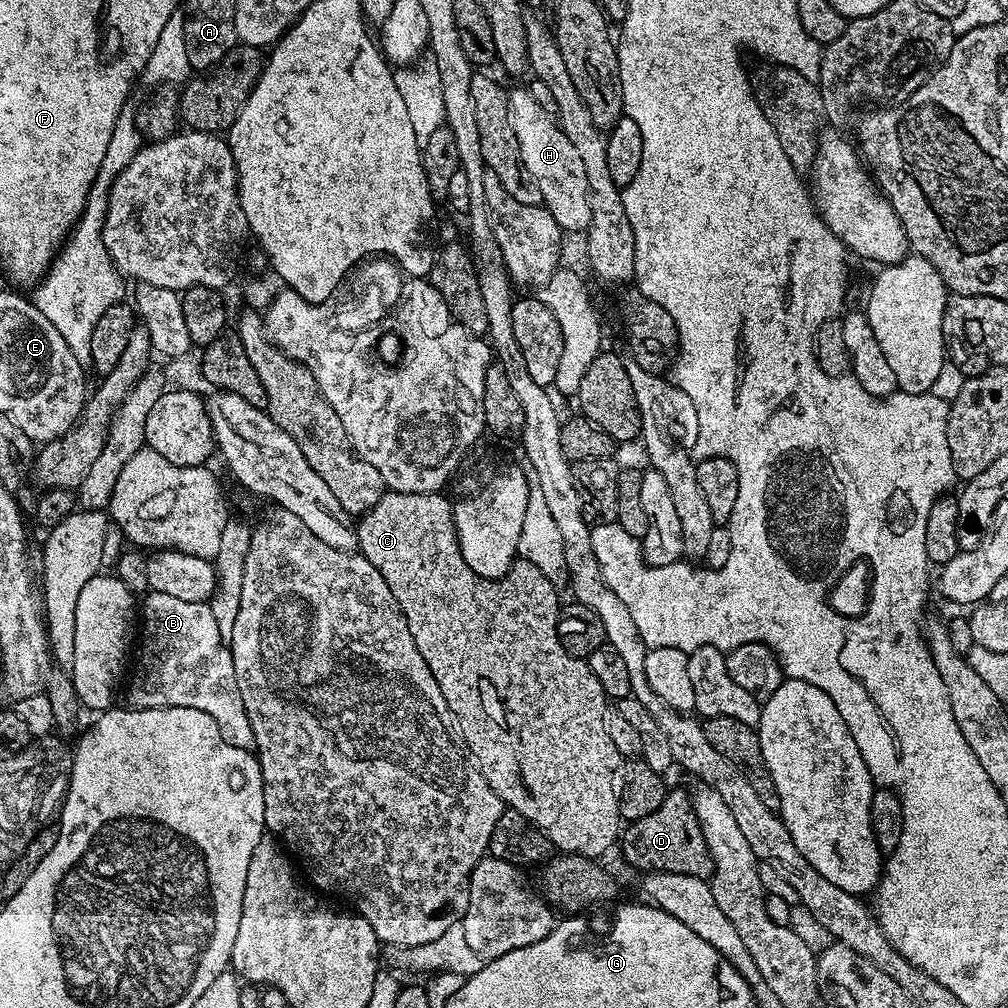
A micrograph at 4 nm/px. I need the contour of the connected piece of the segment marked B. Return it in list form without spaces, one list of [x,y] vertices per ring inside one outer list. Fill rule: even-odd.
[[[149,591],[142,600],[142,620],[144,616],[144,629],[138,632],[138,652],[140,648],[140,657],[135,657],[134,667],[131,669],[130,675],[126,680],[126,692],[128,688],[127,703],[134,708],[193,708],[194,710],[202,710],[206,714],[210,714],[210,718],[214,718],[214,722],[218,722],[220,733],[224,735],[234,746],[239,748],[255,749],[256,738],[254,730],[250,726],[250,718],[246,714],[246,706],[242,702],[242,694],[238,690],[238,678],[234,674],[234,658],[232,657],[231,647],[226,643],[226,636],[220,633],[220,624],[216,621],[216,616],[212,613],[212,604],[208,602],[185,602],[183,598],[174,598],[170,594],[162,594],[161,592]]]

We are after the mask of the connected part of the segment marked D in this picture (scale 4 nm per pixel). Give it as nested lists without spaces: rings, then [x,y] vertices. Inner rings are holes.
[[[676,788],[665,791],[662,806],[646,818],[631,821],[623,829],[618,841],[619,851],[624,851],[624,860],[641,868],[641,873],[669,872],[670,874],[690,874],[708,878],[712,875],[710,850],[706,850],[706,838],[702,838],[702,826],[694,814],[692,797],[686,791]]]

